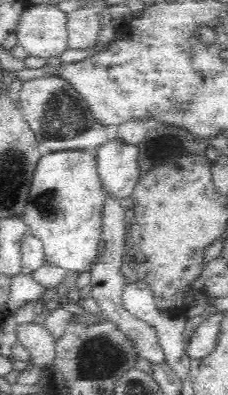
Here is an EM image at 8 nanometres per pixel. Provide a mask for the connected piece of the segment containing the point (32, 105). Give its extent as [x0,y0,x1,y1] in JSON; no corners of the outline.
[19,77,108,153]

